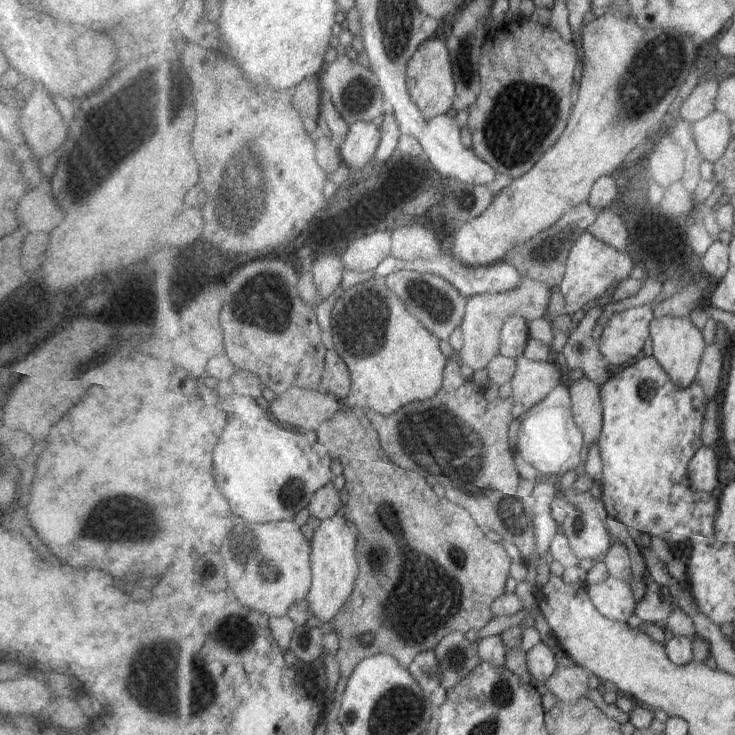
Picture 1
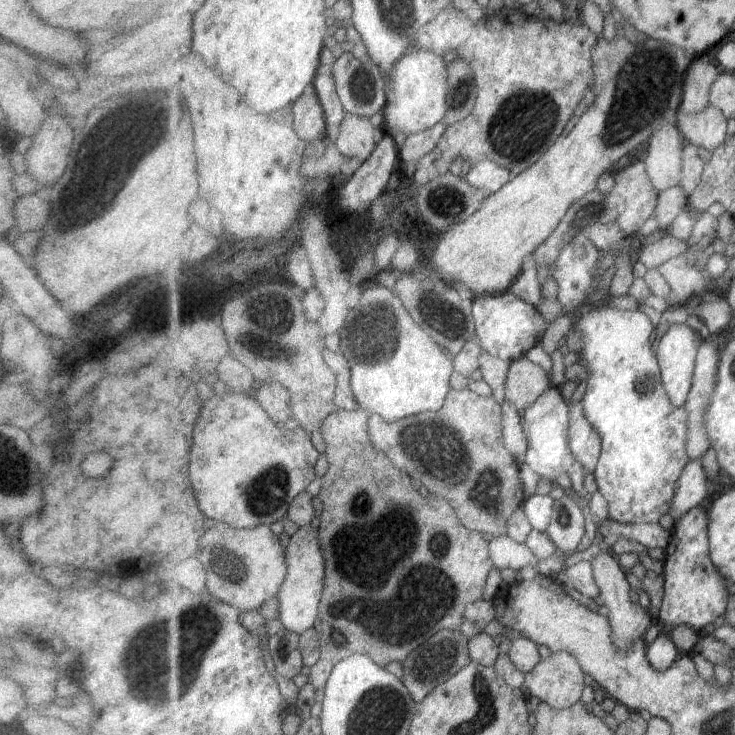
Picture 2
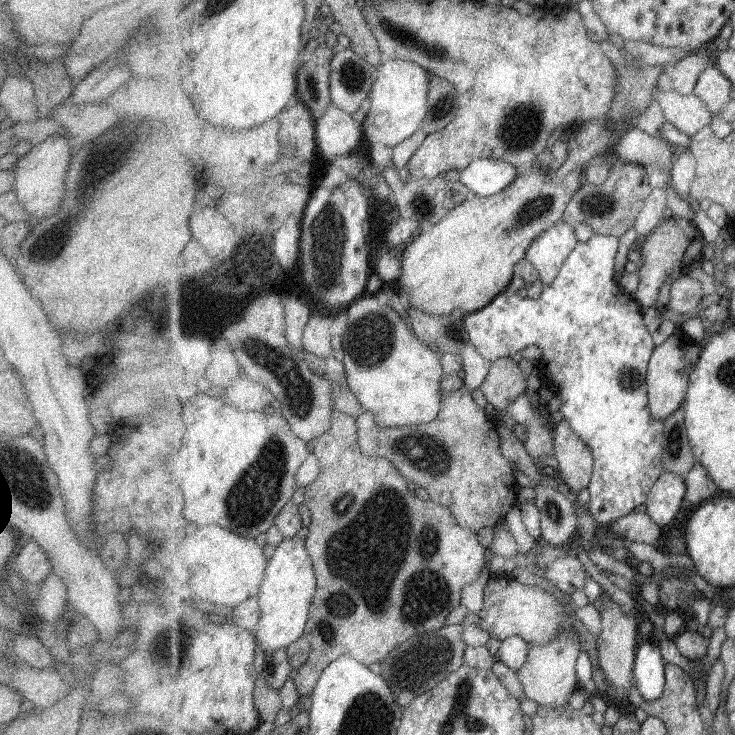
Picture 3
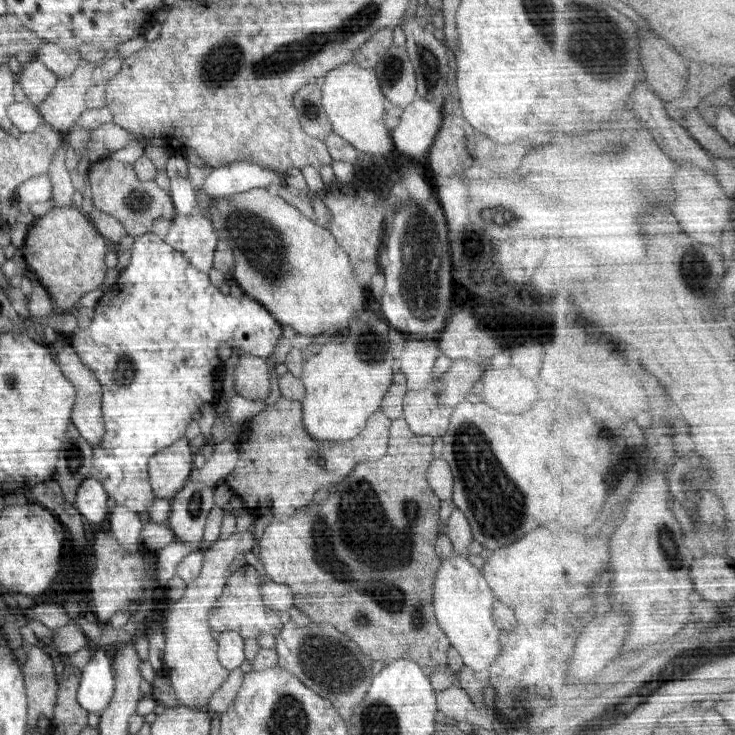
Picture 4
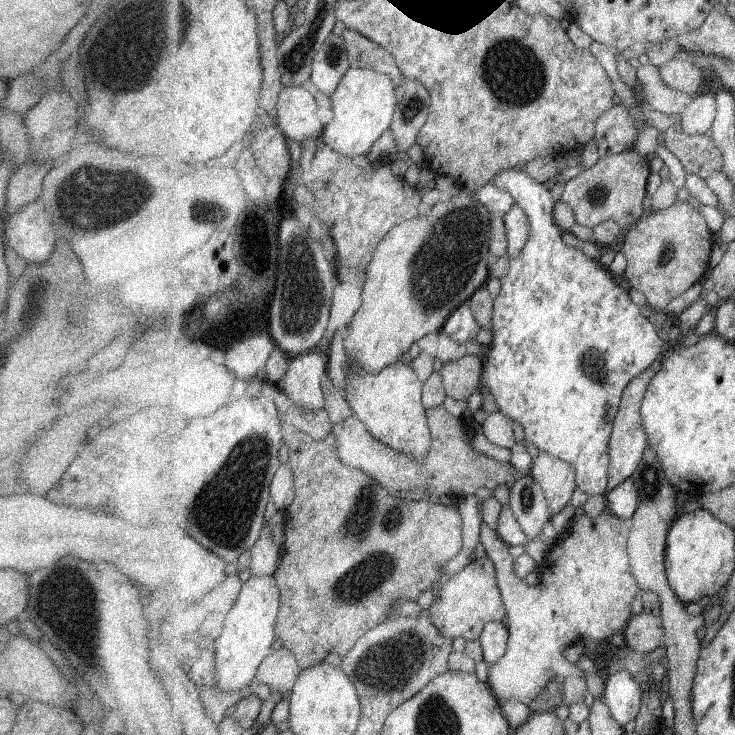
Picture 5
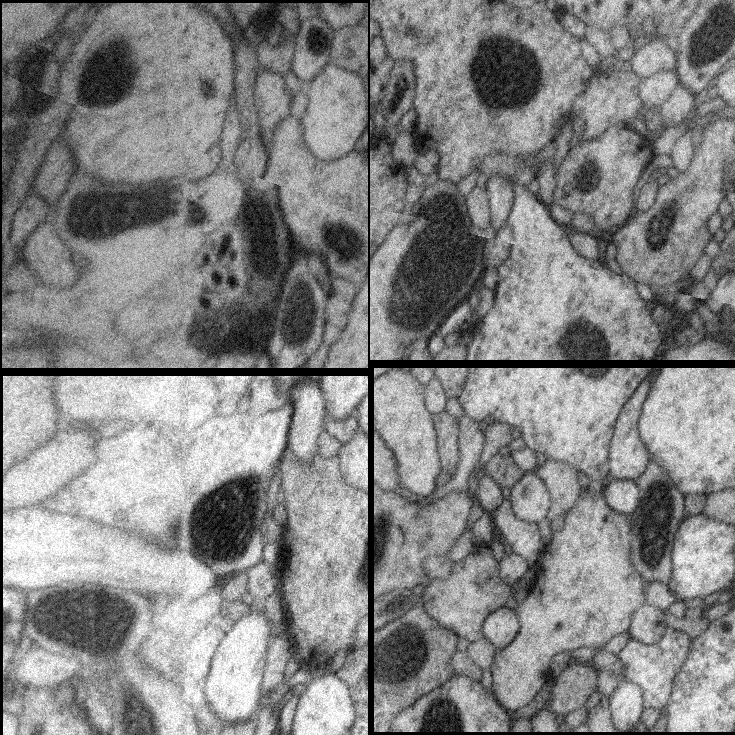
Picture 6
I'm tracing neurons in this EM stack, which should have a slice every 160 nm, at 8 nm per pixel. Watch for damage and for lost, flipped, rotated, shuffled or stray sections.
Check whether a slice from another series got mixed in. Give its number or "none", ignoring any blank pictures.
none

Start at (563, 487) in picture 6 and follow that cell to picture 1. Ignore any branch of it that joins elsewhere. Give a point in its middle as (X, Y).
(587, 397)

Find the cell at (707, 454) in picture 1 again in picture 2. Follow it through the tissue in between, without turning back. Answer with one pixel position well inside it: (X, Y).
(693, 486)

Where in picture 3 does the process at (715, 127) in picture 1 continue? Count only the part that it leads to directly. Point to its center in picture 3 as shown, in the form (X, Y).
(687, 113)

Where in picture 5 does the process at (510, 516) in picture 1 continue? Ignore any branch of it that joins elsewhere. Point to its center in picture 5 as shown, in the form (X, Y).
(454, 469)

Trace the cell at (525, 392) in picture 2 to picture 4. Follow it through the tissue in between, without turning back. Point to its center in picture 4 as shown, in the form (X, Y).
(250, 375)

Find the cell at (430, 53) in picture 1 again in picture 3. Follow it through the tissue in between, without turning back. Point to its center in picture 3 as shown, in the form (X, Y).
(401, 95)

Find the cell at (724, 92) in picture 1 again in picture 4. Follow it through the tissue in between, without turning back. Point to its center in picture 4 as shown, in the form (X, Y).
(35, 80)

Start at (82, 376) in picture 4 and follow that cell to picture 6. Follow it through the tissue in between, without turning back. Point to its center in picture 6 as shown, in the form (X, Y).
(631, 458)

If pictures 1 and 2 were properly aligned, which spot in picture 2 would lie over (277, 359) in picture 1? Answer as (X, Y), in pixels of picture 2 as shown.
(287, 362)

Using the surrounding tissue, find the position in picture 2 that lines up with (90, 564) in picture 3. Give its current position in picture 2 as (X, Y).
(90, 564)

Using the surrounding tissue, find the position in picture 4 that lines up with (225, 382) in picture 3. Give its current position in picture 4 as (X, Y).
(509, 382)

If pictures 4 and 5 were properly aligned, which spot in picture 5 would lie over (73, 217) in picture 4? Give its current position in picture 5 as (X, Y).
(661, 217)

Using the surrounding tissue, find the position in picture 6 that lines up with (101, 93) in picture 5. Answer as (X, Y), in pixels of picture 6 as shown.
(94, 93)

